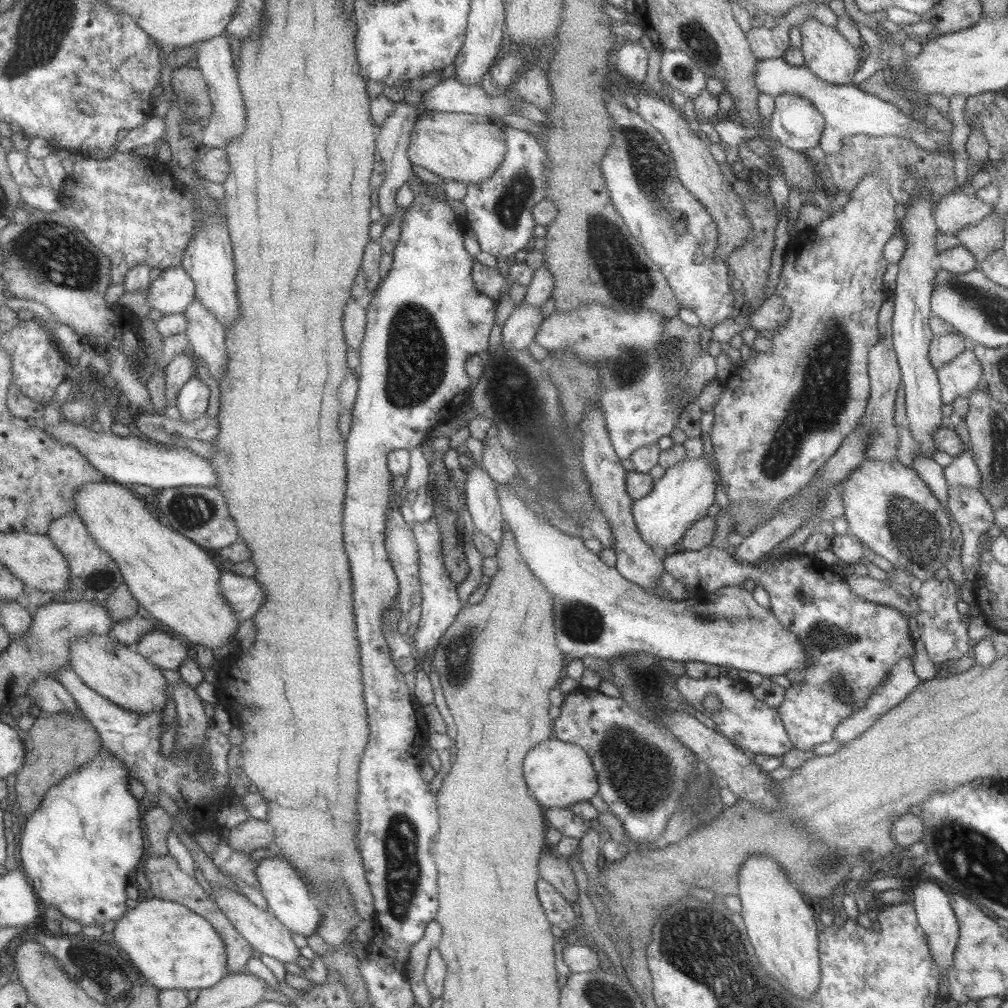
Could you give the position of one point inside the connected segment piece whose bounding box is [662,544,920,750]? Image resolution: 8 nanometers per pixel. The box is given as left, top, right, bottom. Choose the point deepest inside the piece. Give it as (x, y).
(852, 644)

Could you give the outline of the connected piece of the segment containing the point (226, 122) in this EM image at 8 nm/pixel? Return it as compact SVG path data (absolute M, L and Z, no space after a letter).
M219 35L208 38L198 43L197 52L194 54L198 67L196 68L205 79L208 95L212 102L212 113L205 120L205 126L197 136L202 149L223 149L227 143L235 141L245 130L245 107L238 85L236 70L233 67L231 52L229 51L228 38Z

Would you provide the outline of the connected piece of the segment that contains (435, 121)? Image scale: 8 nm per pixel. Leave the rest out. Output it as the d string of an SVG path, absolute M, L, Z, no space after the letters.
M420 111L415 121L407 145L407 158L413 166L419 166L442 180L455 182L481 183L493 175L493 171L501 165L505 157L505 142L500 123L491 120L489 116L465 114L460 112Z

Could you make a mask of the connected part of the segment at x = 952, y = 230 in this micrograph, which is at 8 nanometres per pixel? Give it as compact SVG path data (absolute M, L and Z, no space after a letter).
M960 189L936 200L933 216L936 229L941 234L955 235L963 227L974 226L989 214L993 206L975 195L965 196Z

